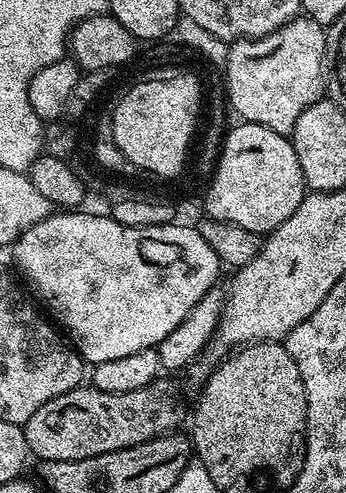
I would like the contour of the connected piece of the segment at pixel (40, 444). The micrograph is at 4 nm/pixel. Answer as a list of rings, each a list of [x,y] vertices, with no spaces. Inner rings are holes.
[[[158,378],[152,384],[139,390],[126,392],[104,392],[92,386],[82,386],[75,390],[67,390],[67,394],[59,394],[59,398],[51,398],[51,402],[43,402],[31,418],[23,425],[27,446],[30,453],[38,461],[43,460],[78,460],[91,458],[99,454],[111,454],[111,450],[123,450],[131,446],[139,446],[156,436],[163,436],[174,431],[173,428],[181,420],[181,400],[177,397],[177,388],[169,380]]]

